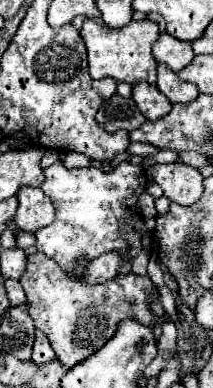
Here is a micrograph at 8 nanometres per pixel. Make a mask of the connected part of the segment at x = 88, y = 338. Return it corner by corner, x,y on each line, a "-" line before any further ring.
37,252
29,256
27,268
19,280
27,294
29,316
35,320
35,326
47,334
57,358
67,368
73,368
97,352
115,334
121,320
139,318
141,324
151,326
155,322
147,304
147,294
153,292
149,276
115,276
105,284
85,284
79,282
77,276
79,274
65,274
57,262

